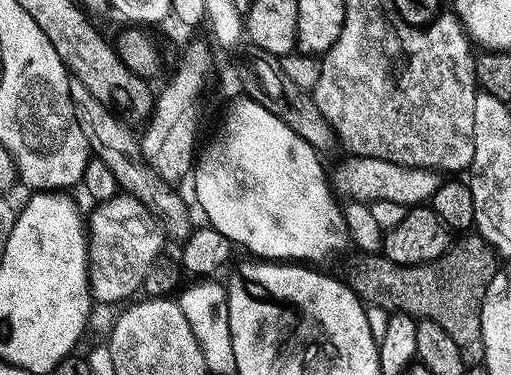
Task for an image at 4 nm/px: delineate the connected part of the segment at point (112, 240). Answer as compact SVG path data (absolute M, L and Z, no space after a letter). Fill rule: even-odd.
M117 192L95 208L92 218L89 216L86 221L88 287L92 290L92 300L104 305L127 302L141 292L150 263L161 256L163 249L160 248L166 245L165 231L153 213L128 193Z

